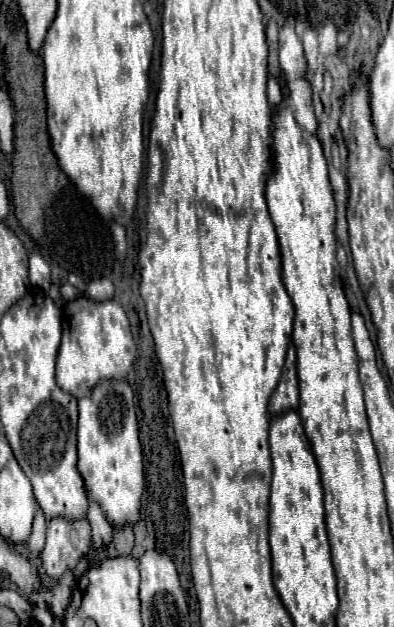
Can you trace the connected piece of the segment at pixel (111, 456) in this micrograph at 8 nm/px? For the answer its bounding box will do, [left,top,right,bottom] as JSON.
[78,380,144,524]

